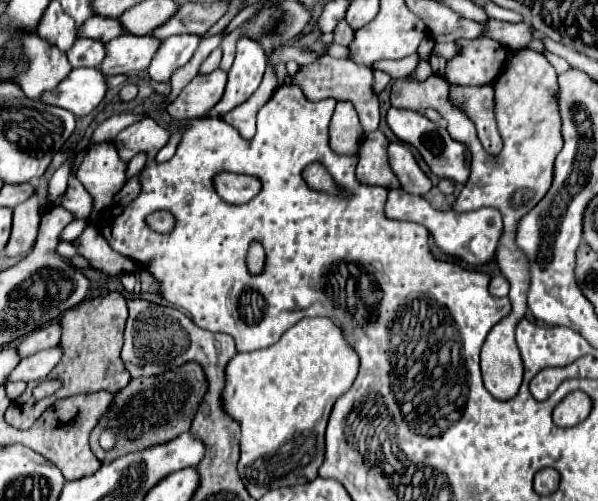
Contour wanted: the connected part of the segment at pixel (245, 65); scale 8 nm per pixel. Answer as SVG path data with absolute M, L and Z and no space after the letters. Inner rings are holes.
M241 36L237 40L237 54L235 54L235 62L229 70L227 88L225 88L221 100L215 104L215 108L211 108L205 116L201 116L201 120L221 118L229 110L233 110L235 106L245 102L261 84L265 66L267 66L265 48L257 40Z

